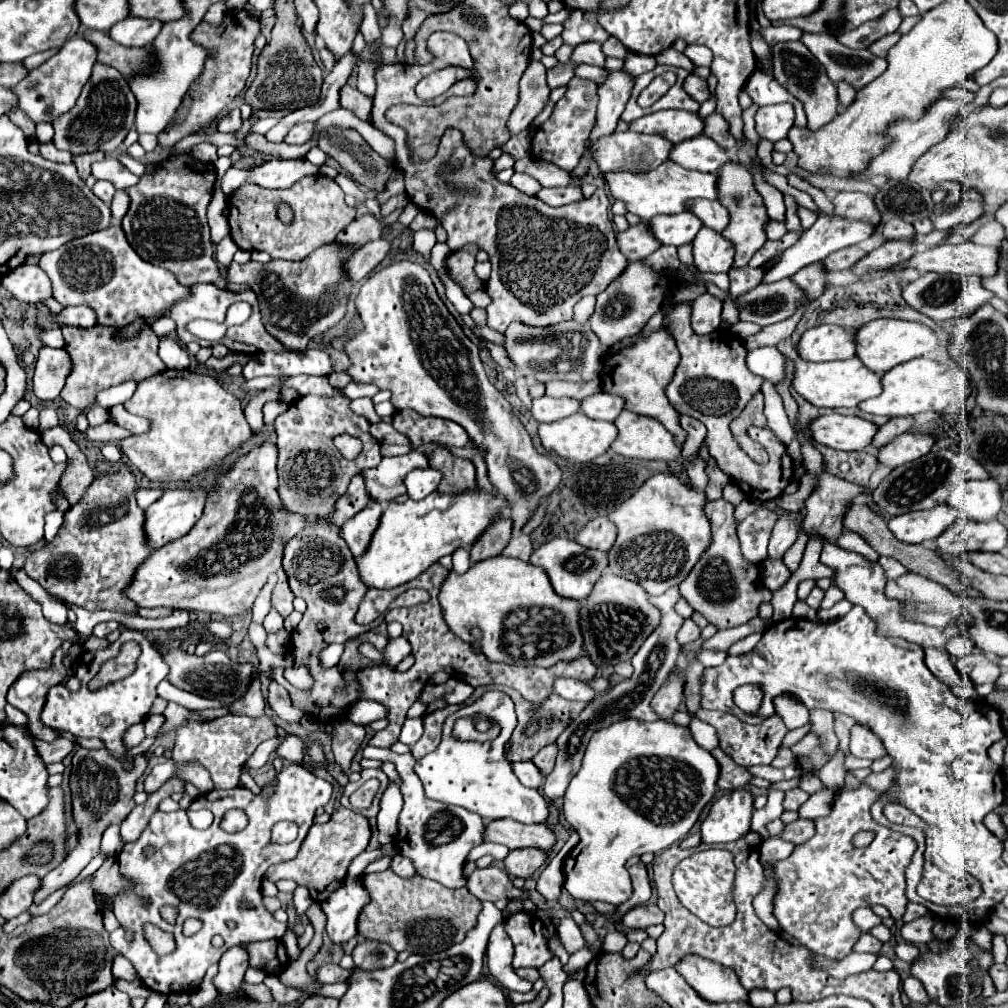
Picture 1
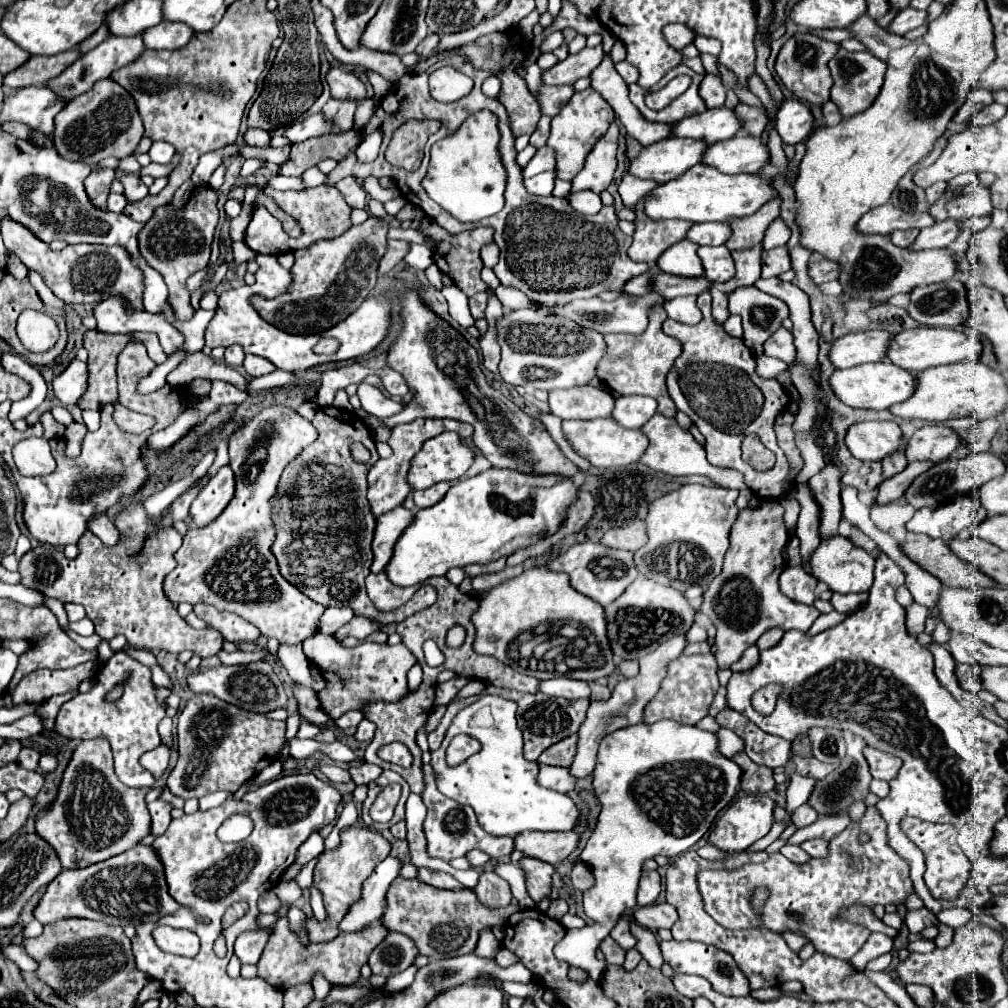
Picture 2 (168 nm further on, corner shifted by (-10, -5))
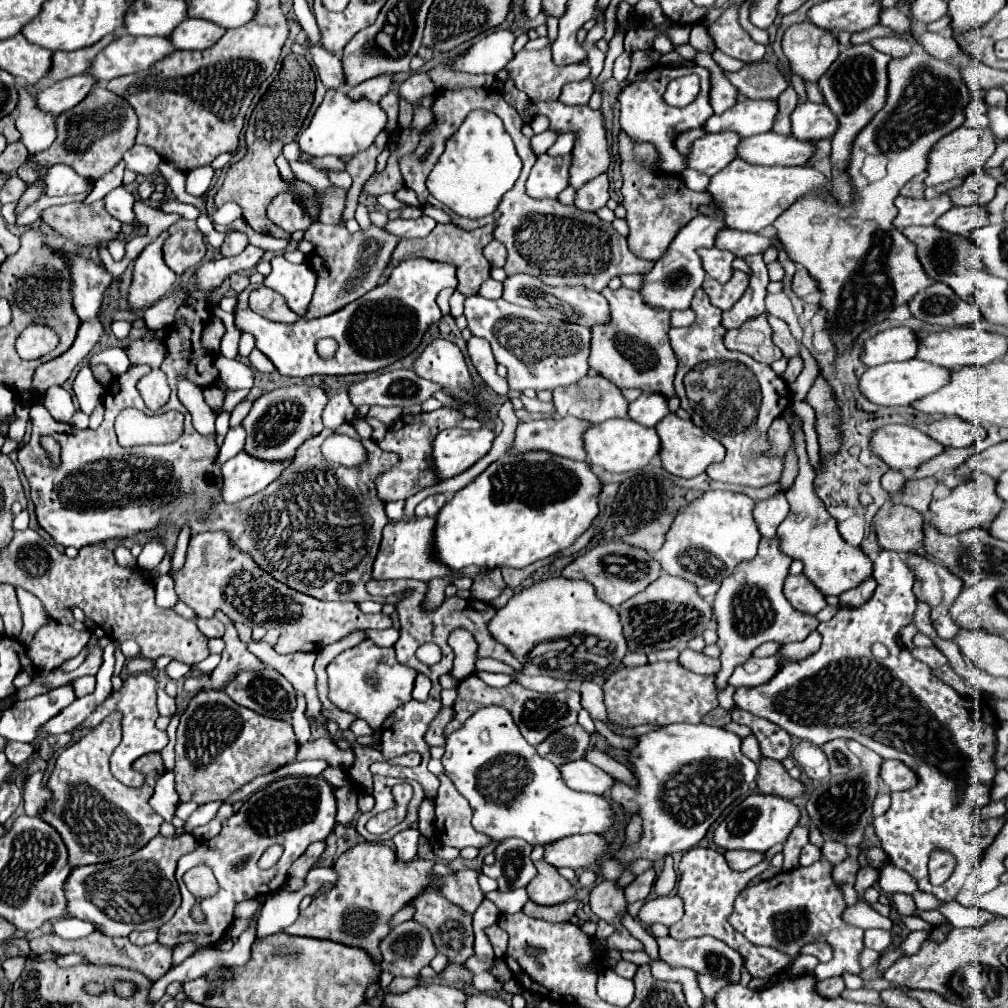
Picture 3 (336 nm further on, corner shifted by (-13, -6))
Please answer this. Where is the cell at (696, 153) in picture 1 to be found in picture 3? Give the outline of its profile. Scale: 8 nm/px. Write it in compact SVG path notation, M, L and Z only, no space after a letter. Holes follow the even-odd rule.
M768 131L742 139L736 151L738 151L738 159L748 161L752 165L796 167L796 165L804 165L812 157L814 147L808 141L794 139L792 135L784 137Z

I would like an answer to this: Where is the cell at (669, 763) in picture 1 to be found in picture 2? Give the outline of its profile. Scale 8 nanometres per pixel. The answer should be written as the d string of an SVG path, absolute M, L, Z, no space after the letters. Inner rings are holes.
M661 720L661 722L655 722L655 724L635 724L635 726L627 726L627 728L615 730L615 732L611 732L609 736L605 736L603 742L601 742L601 746L599 746L597 768L595 768L595 772L593 772L593 788L595 788L595 796L597 796L599 802L601 802L601 814L599 814L599 822L597 822L597 828L595 828L593 836L589 838L587 846L585 846L583 852L581 852L581 860L583 860L585 864L589 864L589 868L591 868L593 874L595 874L595 886L589 888L587 892L583 892L585 916L591 918L593 924L577 930L567 930L565 938L555 946L555 958L557 958L557 960L563 960L563 962L567 962L567 964L571 964L571 966L585 968L585 970L589 972L589 978L593 978L595 982L601 982L607 964L605 964L605 962L599 962L599 960L595 958L595 950L597 950L599 942L613 930L613 926L617 924L619 916L625 914L625 912L631 912L631 910L637 906L635 896L637 896L637 884L639 884L639 876L641 876L641 866L643 866L643 862L645 862L647 858L655 858L657 854L675 858L675 856L679 856L681 852L687 852L687 850L709 830L709 826L711 826L711 822L715 820L715 816L719 814L719 810L723 810L723 808L735 798L735 794L737 794L737 790L739 790L739 782L741 782L741 768L739 768L733 760L725 758L725 756L719 752L719 740L717 740L715 734L705 732L705 730L699 730L697 726L687 726L687 724L681 724L681 722L675 722L675 720Z

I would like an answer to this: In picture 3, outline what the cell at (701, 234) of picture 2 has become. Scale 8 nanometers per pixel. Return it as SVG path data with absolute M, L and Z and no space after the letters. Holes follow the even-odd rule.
M722 229L714 241L714 247L732 251L736 257L746 257L758 251L766 251L770 245L772 243L758 233L744 233L736 229Z

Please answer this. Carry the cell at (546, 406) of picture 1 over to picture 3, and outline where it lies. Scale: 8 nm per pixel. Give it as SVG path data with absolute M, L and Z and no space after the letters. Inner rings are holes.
M584 377L574 385L556 387L552 393L552 403L560 417L572 415L594 425L628 415L628 401L620 389L604 377Z

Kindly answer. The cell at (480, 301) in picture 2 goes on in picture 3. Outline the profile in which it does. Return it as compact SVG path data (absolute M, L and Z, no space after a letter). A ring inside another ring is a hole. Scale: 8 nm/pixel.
M472 295L466 299L464 315L468 319L468 329L476 337L484 337L492 345L496 363L508 369L508 385L512 391L524 389L556 389L560 385L572 385L588 375L588 353L592 331L540 315L536 309L526 309L512 305L504 299L490 301L482 295Z

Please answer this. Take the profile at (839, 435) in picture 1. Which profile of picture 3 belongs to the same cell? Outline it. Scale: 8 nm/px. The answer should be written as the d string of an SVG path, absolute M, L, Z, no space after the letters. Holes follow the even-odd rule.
M884 425L884 427L876 429L876 433L872 433L872 453L876 453L876 457L884 459L890 469L898 469L904 473L916 471L924 461L932 459L934 455L938 455L942 451L944 451L942 445L938 445L926 433L922 433L910 425Z

